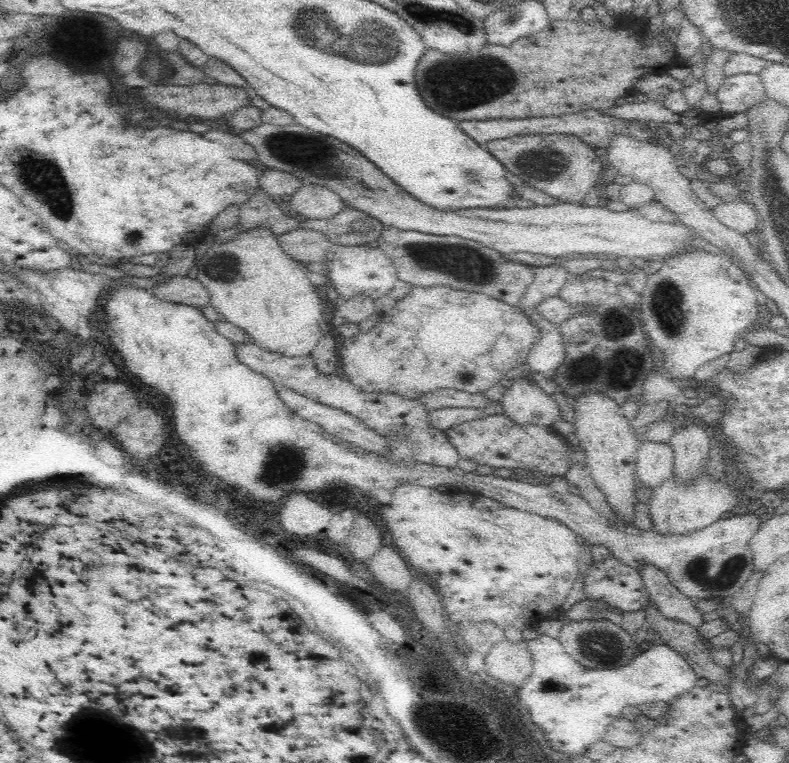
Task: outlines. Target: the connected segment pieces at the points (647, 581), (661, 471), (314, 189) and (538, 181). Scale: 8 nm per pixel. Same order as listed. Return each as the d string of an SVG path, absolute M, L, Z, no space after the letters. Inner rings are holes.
M647 562L638 566L644 586L648 589L649 600L657 606L662 616L670 620L699 627L704 620L704 612L695 608L694 600L684 596L666 576L666 573Z
M644 441L636 449L635 477L654 490L673 474L673 448L669 443Z
M303 184L284 206L302 219L323 219L334 217L345 205L333 190L315 184Z
M522 134L491 140L485 144L485 149L499 160L509 174L518 175L524 183L558 198L562 203L578 203L595 188L603 172L605 159L601 153L594 150L586 142L582 142L577 136L566 136L564 134Z

